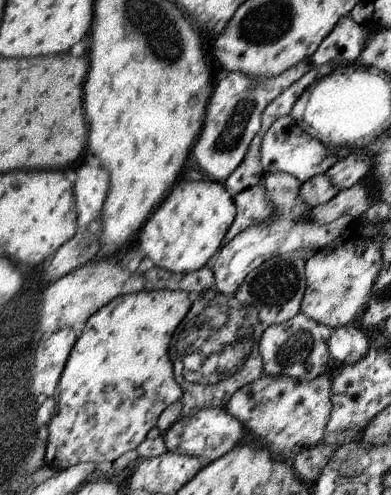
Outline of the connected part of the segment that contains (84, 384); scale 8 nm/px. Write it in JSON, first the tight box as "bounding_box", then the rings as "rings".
{"bounding_box":[44,289,190,471],"rings":[[[146,289],[117,296],[88,318],[57,382],[57,409],[48,425],[44,465],[59,471],[80,463],[89,463],[92,467],[106,460],[113,463],[146,440],[146,434],[156,426],[160,413],[183,396],[183,387],[175,379],[175,362],[170,362],[170,344],[190,306],[186,291]]]}

